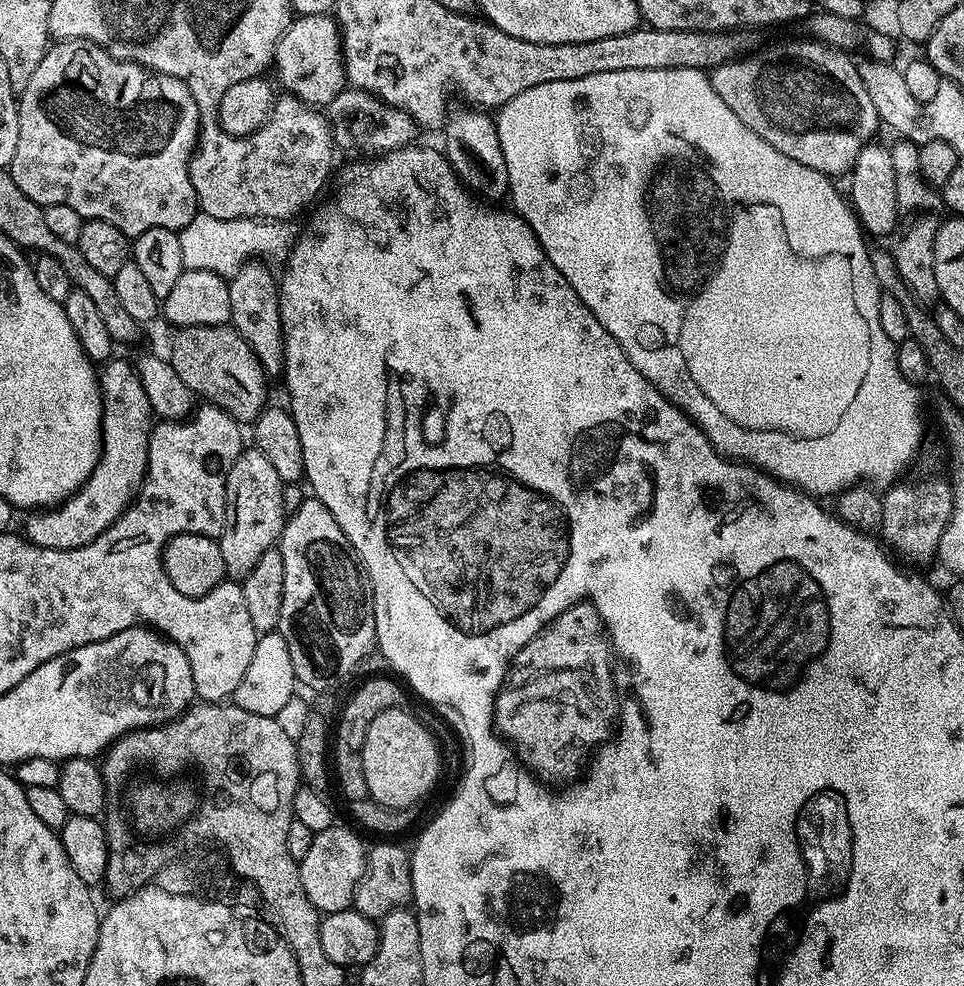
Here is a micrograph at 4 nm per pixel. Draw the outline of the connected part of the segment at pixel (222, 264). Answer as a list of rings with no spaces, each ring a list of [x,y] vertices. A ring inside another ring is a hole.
[[[197,218],[191,220],[178,235],[182,248],[204,248],[204,254],[210,260],[212,272],[220,275],[233,273],[237,266],[259,258],[264,262],[273,262],[289,255],[293,247],[291,223],[283,220],[257,218],[255,220],[214,220]]]

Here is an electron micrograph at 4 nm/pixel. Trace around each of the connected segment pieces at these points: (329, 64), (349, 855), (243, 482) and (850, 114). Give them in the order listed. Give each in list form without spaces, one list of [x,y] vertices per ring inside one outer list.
[[[314,14],[293,19],[288,33],[276,48],[274,73],[285,93],[309,106],[327,106],[346,87],[342,29],[328,14]]]
[[[333,826],[315,833],[306,858],[299,860],[302,887],[306,889],[306,898],[321,912],[343,912],[353,907],[356,899],[356,887],[364,879],[368,870],[369,853],[364,852],[364,844],[348,828]]]
[[[252,446],[241,452],[240,456],[234,462],[232,469],[226,474],[226,487],[228,489],[228,523],[224,529],[224,535],[219,537],[220,549],[222,550],[222,562],[224,563],[224,571],[233,581],[243,582],[243,580],[251,574],[262,557],[269,555],[277,547],[280,535],[284,532],[286,523],[286,511],[284,512],[284,491],[286,485],[283,480],[278,478],[278,470],[274,470],[274,466],[270,466],[270,458],[266,458],[266,454],[262,454],[260,449]]]
[[[760,54],[746,56],[711,69],[710,79],[718,98],[754,134],[770,142],[786,158],[794,158],[794,162],[802,162],[802,166],[810,166],[810,170],[818,170],[829,178],[851,173],[862,150],[873,143],[872,135],[882,128],[879,112],[867,94],[858,68],[850,76],[838,76],[808,58],[808,68],[776,72],[776,68],[760,64]]]

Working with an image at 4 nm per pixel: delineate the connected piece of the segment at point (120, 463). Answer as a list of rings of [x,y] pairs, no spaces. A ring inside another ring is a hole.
[[[113,358],[103,365],[100,377],[100,389],[104,398],[104,442],[100,455],[100,465],[92,471],[88,483],[71,497],[63,506],[57,506],[51,510],[40,510],[24,524],[23,535],[32,544],[54,550],[74,550],[75,548],[87,548],[97,543],[96,539],[123,514],[128,508],[128,503],[136,496],[140,487],[145,487],[148,475],[148,445],[152,441],[152,429],[154,427],[154,413],[150,404],[150,398],[146,396],[146,390],[140,381],[135,367],[119,358]]]

